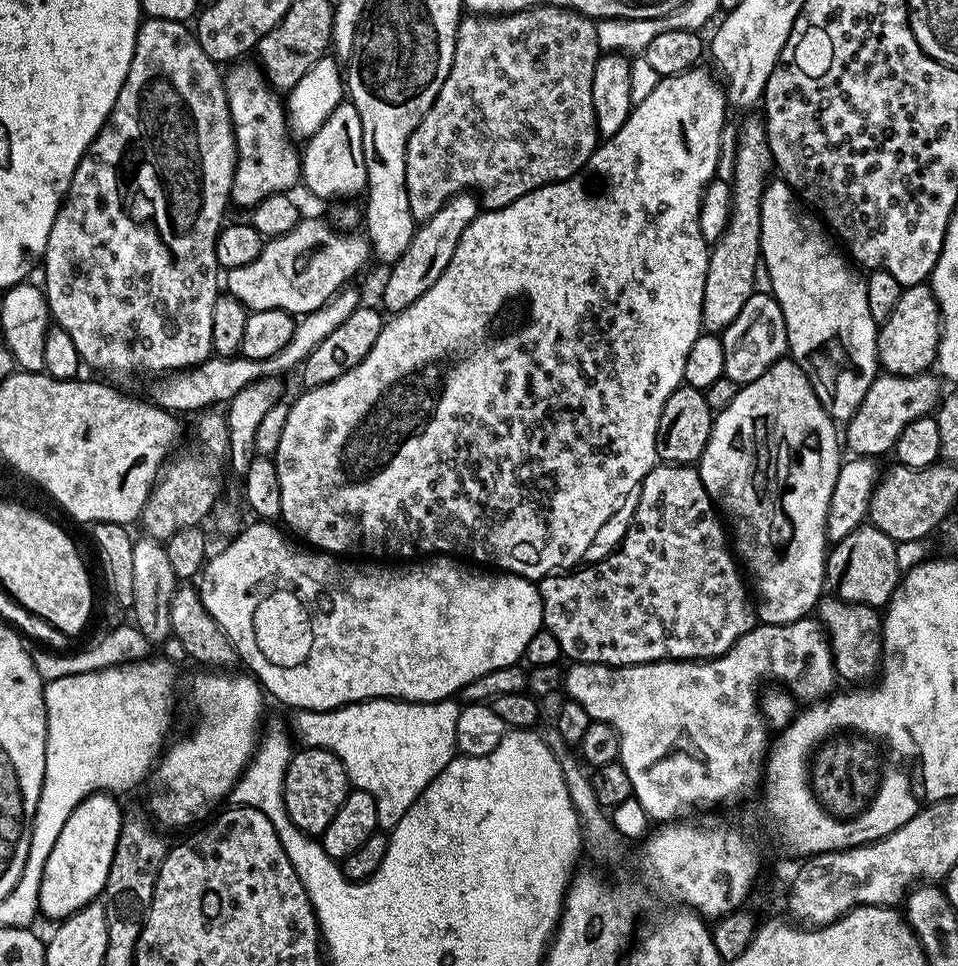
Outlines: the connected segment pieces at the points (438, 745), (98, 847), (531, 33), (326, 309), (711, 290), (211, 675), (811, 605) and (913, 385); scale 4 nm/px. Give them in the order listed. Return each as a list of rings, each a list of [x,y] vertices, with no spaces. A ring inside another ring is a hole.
[[[455,699],[436,700],[433,704],[417,704],[410,700],[359,700],[357,704],[347,704],[329,712],[297,711],[296,732],[309,748],[324,748],[335,754],[342,762],[353,789],[366,790],[376,800],[378,806],[377,829],[391,830],[402,822],[402,814],[414,806],[416,799],[446,770],[446,766],[457,755],[456,723],[461,710]]]
[[[95,792],[66,818],[66,826],[62,826],[62,834],[58,834],[58,842],[54,842],[54,850],[50,850],[46,858],[40,887],[40,912],[48,915],[52,922],[65,920],[103,893],[122,823],[120,804],[116,800],[119,799],[115,795]]]
[[[540,2],[535,8],[523,8],[521,12],[468,14],[461,19],[456,31],[456,45],[450,74],[446,74],[446,82],[442,82],[442,90],[438,90],[438,98],[434,98],[430,110],[426,110],[422,122],[418,122],[406,146],[406,194],[410,198],[410,210],[418,222],[426,221],[438,213],[438,210],[441,210],[443,204],[452,196],[469,190],[475,193],[485,209],[505,208],[510,206],[510,202],[530,194],[535,188],[557,184],[560,180],[569,180],[587,164],[598,147],[592,83],[594,66],[602,55],[602,49],[596,33],[596,23],[593,17],[583,16],[581,12],[575,12],[572,8],[559,8],[551,2]]]
[[[352,287],[341,288],[318,310],[303,313],[296,320],[296,329],[290,342],[286,342],[286,346],[282,346],[282,350],[278,350],[278,354],[265,360],[246,358],[239,354],[235,356],[213,355],[211,358],[203,360],[202,363],[195,364],[192,368],[185,368],[157,379],[160,381],[152,388],[151,399],[168,412],[196,414],[211,406],[227,405],[240,390],[250,386],[255,380],[260,380],[264,376],[280,376],[286,374],[286,371],[294,367],[295,364],[296,367],[303,365],[304,360],[322,342],[322,338],[326,338],[334,330],[338,330],[338,326],[342,326],[342,322],[346,322],[346,318],[350,318],[350,314],[354,314],[354,310],[361,307],[360,292]]]
[[[748,114],[736,132],[736,161],[730,179],[732,209],[726,230],[708,254],[706,286],[702,290],[702,328],[708,334],[720,334],[746,306],[746,298],[757,291],[756,271],[762,268],[760,231],[762,230],[762,194],[773,171],[772,151],[768,145],[768,130],[759,115]]]
[[[200,670],[189,682],[188,704],[196,715],[196,721],[185,736],[178,737],[176,741],[173,739],[165,747],[160,759],[156,761],[156,767],[150,773],[152,789],[148,792],[148,804],[156,811],[157,818],[172,828],[188,828],[191,824],[199,825],[207,821],[217,811],[216,804],[223,805],[229,799],[232,788],[239,782],[245,766],[256,750],[258,737],[262,732],[262,721],[265,719],[266,693],[255,676],[231,676],[232,674],[228,670]]]
[[[791,358],[774,362],[774,366],[770,366],[770,370],[766,370],[766,374],[762,374],[762,378],[754,378],[754,382],[741,386],[738,394],[734,394],[734,402],[730,402],[730,406],[726,406],[726,410],[715,413],[710,438],[706,442],[706,450],[702,450],[698,461],[700,477],[717,509],[724,511],[725,508],[729,512],[727,523],[730,525],[730,532],[734,537],[734,552],[742,561],[743,567],[747,571],[749,568],[757,576],[756,588],[760,591],[758,616],[765,624],[789,624],[795,620],[805,619],[815,609],[825,591],[826,545],[829,543],[828,507],[830,506],[830,494],[834,494],[834,482],[838,482],[842,463],[842,455],[840,456],[842,440],[841,437],[840,440],[836,437],[836,428],[838,428],[837,421],[829,416],[827,410],[822,406],[822,402],[818,402],[807,374]]]
[[[921,374],[919,376],[877,375],[876,380],[870,386],[870,390],[866,390],[866,398],[862,398],[862,406],[858,406],[856,413],[846,421],[846,428],[848,428],[848,440],[846,436],[847,451],[849,448],[852,451],[849,453],[860,458],[880,458],[883,452],[891,453],[896,447],[898,434],[902,434],[902,430],[906,430],[906,426],[910,422],[929,415],[939,405],[942,399],[939,383],[941,384],[941,381],[932,374]]]

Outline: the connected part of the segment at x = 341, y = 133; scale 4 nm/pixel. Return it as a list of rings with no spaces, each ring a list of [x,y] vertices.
[[[342,102],[322,122],[314,135],[307,137],[305,148],[302,148],[302,184],[305,184],[316,196],[332,200],[335,196],[352,196],[355,192],[365,191],[366,158],[362,146],[362,118],[350,102]]]

